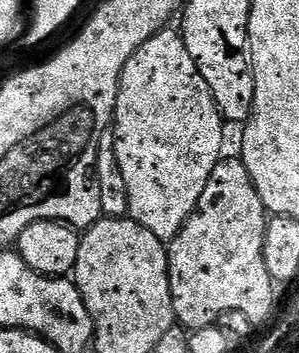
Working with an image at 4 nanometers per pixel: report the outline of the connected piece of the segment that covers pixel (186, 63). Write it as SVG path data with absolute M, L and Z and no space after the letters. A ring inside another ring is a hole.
M170 30L158 31L148 41L144 41L144 45L140 45L140 49L136 49L136 53L132 53L128 65L124 65L122 79L118 82L118 100L114 106L112 124L112 129L116 133L116 161L120 161L120 173L124 173L124 181L128 184L129 218L144 225L144 229L148 229L148 233L152 233L163 241L175 239L182 226L188 221L188 217L192 217L192 213L200 201L200 193L204 193L204 185L208 181L212 169L216 169L219 159L224 155L224 151L222 151L224 120L212 97L212 89L208 89L208 81L204 81L204 77L200 77L200 69L196 69L196 61L192 61L192 53L188 53L188 45L184 45L181 34L177 30Z

